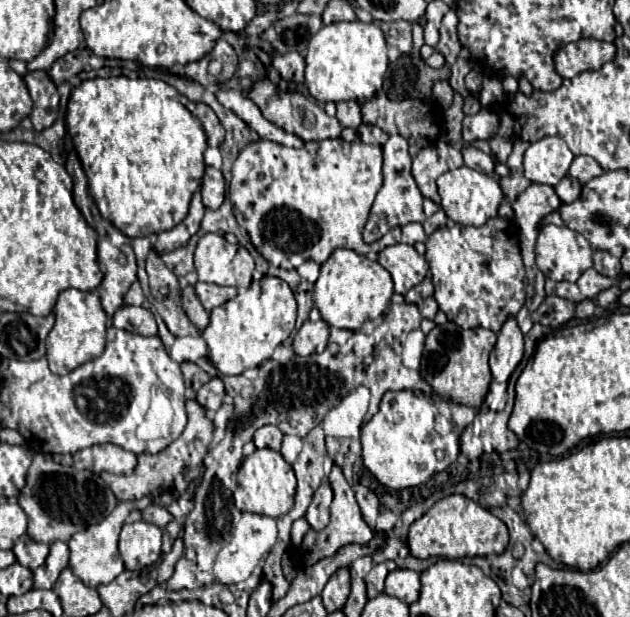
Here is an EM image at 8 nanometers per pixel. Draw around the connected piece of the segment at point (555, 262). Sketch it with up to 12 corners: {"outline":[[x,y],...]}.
{"outline":[[565,225],[537,237],[537,267],[575,283],[593,267],[589,241]]}

